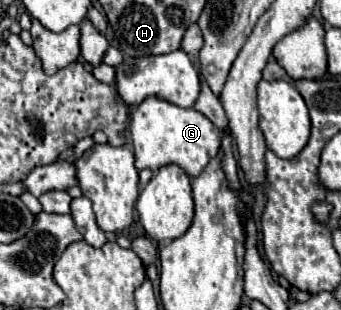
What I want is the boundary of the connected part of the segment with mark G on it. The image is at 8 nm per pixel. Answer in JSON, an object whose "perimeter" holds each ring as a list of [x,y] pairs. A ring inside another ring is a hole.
{"perimeter":[[[147,97],[131,115],[131,139],[137,169],[157,171],[163,165],[177,163],[187,175],[197,177],[221,147],[221,131],[199,111],[183,109],[159,97]]]}

